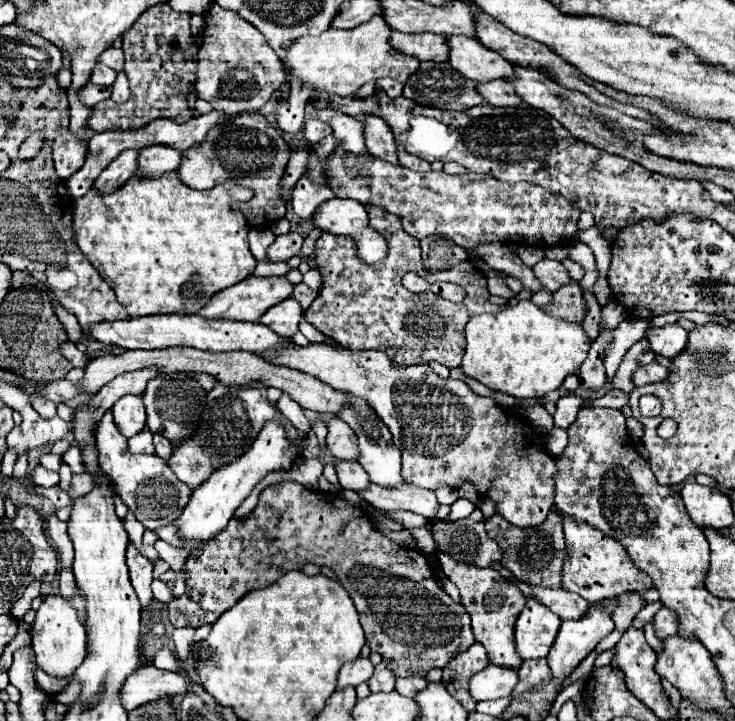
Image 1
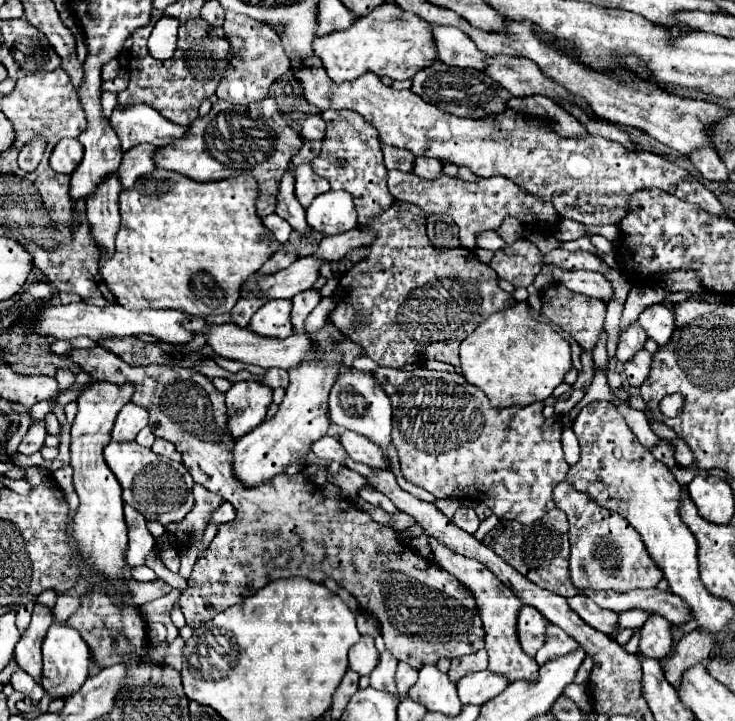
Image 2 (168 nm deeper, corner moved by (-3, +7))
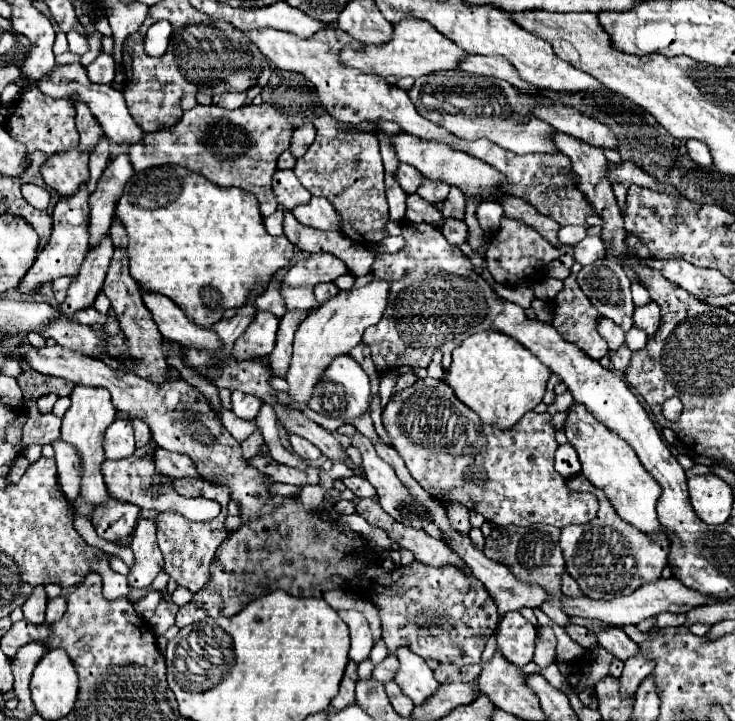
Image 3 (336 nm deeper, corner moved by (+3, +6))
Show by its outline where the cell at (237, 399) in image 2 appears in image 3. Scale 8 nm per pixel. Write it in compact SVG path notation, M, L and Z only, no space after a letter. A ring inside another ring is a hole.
M238 390L232 392L232 412L242 420L254 420L262 402L252 394L242 394Z

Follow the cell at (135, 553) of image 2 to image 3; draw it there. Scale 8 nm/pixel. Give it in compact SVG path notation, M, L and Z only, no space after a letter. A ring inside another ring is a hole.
M108 500L92 510L92 524L100 538L120 540L130 536L140 516L140 508L122 500Z

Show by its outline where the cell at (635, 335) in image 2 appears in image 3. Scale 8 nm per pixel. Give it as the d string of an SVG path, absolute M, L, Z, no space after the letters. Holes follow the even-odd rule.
M598 318L598 334L608 342L610 350L618 350L618 346L624 344L626 334L622 334L622 330L618 330L618 326L614 326L608 318Z

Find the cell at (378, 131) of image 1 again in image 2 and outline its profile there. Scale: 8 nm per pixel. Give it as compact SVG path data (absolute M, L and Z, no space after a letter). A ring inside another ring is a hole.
M382 145L382 153L384 153L384 163L386 169L398 169L398 171L412 171L412 153L408 153L406 149L396 149L390 145Z

